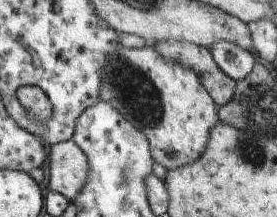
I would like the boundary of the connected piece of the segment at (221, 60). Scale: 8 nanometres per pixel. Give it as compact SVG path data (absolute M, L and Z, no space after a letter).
M228 41L211 44L207 49L222 72L235 82L244 80L253 71L253 66L259 62L251 51L241 49Z

